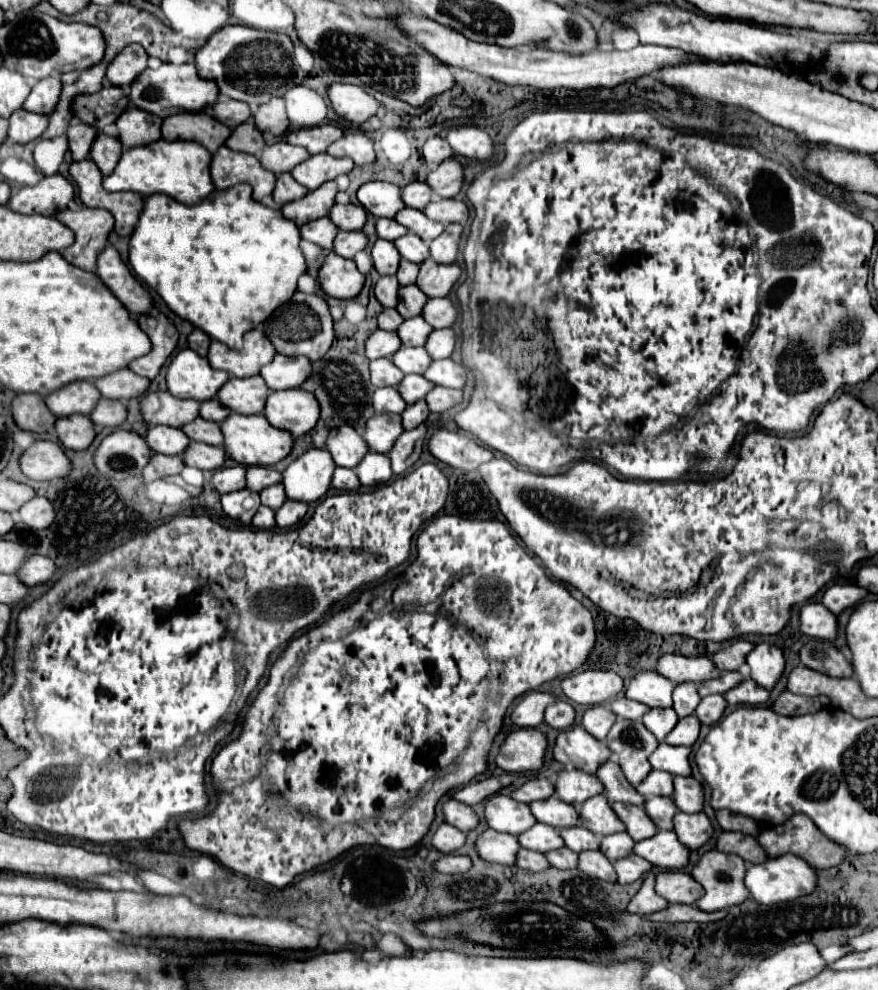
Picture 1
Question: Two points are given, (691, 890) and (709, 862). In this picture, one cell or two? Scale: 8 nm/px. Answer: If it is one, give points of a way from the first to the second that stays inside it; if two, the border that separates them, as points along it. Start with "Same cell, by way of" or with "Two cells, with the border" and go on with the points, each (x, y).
Two cells, with the border (690, 874), (704, 888), (704, 896), (702, 898), (699, 898), (698, 901), (694, 903), (694, 905)

